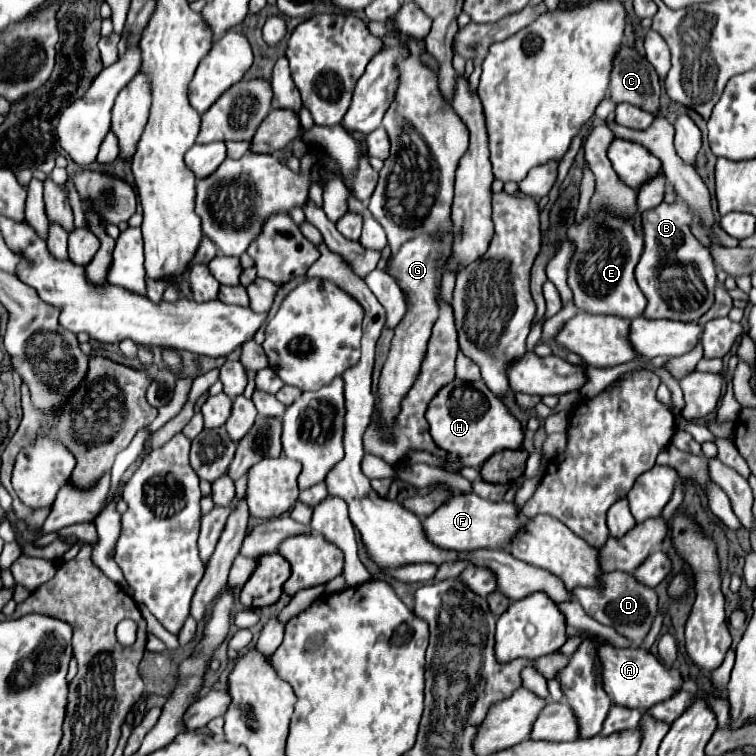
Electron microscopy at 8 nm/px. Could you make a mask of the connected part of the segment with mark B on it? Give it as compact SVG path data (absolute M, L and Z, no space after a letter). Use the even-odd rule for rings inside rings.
M683 202L675 204L659 204L657 208L645 210L641 214L643 230L645 230L645 250L643 256L635 268L635 278L641 288L641 292L647 298L647 308L643 312L645 318L667 318L667 320L679 320L679 322L695 322L699 320L715 302L715 284L717 284L717 270L715 262L711 258L711 252L691 234L689 224L693 216Z

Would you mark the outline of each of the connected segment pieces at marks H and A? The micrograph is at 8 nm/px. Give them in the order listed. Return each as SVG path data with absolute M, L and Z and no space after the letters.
M477 380L477 382L451 382L451 384L443 386L435 394L435 398L429 402L425 418L429 422L429 434L431 434L433 442L437 444L437 448L445 450L447 454L455 454L457 460L463 466L479 468L495 452L499 452L499 450L515 450L523 442L523 430L521 430L519 420L509 414L505 404L499 402L499 398L485 386L483 380Z
M597 638L597 654L601 660L601 680L603 690L611 696L613 704L647 710L657 702L671 698L681 688L681 676L675 668L667 670L649 650L643 648L615 648L609 642Z

